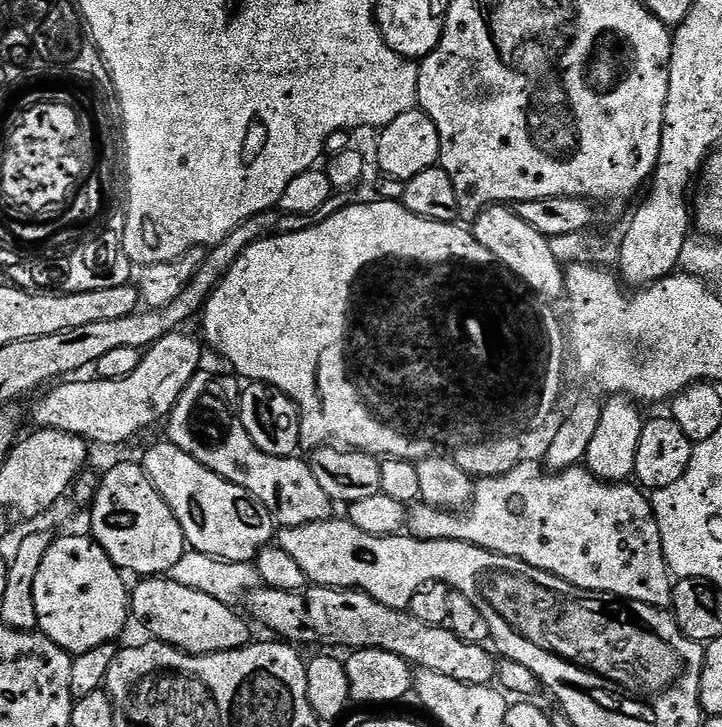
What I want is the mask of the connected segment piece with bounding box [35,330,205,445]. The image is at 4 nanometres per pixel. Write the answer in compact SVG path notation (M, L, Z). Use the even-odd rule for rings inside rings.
M177 330L151 344L141 355L138 370L134 370L134 374L126 378L72 378L57 383L53 392L45 391L45 396L37 402L35 427L83 436L96 445L124 444L127 440L134 439L139 432L146 431L151 424L156 424L159 420L161 423L171 414L182 390L186 390L188 383L202 368L200 359L203 358L205 349L197 337L196 341L186 333L187 331Z

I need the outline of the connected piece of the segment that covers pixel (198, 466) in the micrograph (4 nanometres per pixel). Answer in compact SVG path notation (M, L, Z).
M156 444L142 459L144 473L150 478L154 490L162 494L166 506L174 510L174 518L184 531L187 547L230 564L255 561L262 549L274 540L272 515L242 486L214 474L202 462L190 458L177 444Z

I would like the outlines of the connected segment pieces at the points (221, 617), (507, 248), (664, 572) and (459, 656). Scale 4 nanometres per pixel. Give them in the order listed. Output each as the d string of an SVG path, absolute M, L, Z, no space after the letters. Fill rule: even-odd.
M150 576L141 579L137 584L140 585L133 587L130 592L130 612L135 623L137 620L153 640L161 640L162 643L179 648L192 656L209 656L215 652L244 648L253 639L252 632L248 629L249 621L243 615L240 617L233 605L218 598L210 598L210 594L202 594L202 590L190 590L190 586L182 586L182 582L174 582L164 576Z
M489 206L471 221L470 231L476 241L485 248L494 258L504 266L515 268L529 284L534 284L542 292L555 293L560 290L560 273L553 263L558 257L555 247L545 248L549 242L548 237L538 234L531 226L526 226L522 218L508 206Z
M528 458L505 476L477 479L472 503L459 514L417 503L409 511L407 531L420 540L461 540L518 558L587 592L605 592L622 600L637 600L655 608L671 609L674 577L668 571L651 499L635 483L600 480L584 466L553 472L537 464Z
M256 586L247 593L247 600L247 615L293 646L325 644L328 650L386 650L398 654L398 658L407 660L417 669L434 670L434 674L446 674L446 678L454 678L454 682L474 686L492 684L498 676L497 657L491 651L488 653L484 644L462 642L451 628L422 622L403 608L382 606L382 602L370 598L370 594L354 588L305 586L301 592L291 592Z

